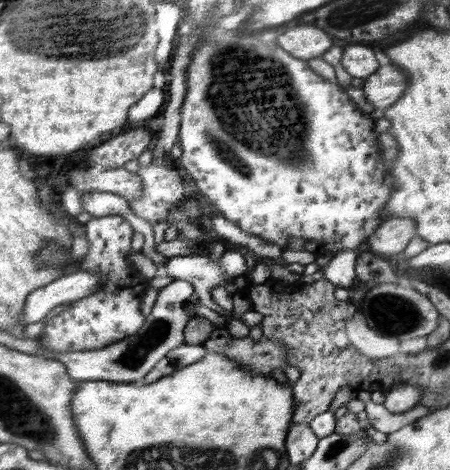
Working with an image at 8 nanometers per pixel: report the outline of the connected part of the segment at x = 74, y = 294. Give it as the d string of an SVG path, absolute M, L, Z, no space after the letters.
M76 271L30 293L22 310L21 325L36 323L46 317L55 307L74 303L96 293L102 280L92 271Z

